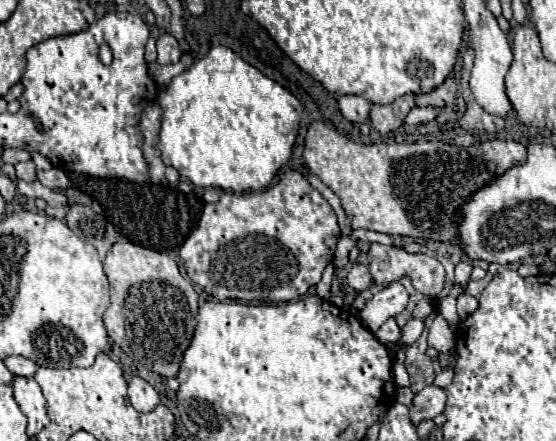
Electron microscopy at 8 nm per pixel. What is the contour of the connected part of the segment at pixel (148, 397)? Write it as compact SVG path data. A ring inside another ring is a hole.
M134 376L128 384L128 398L138 412L152 412L160 404L158 392L138 376Z

